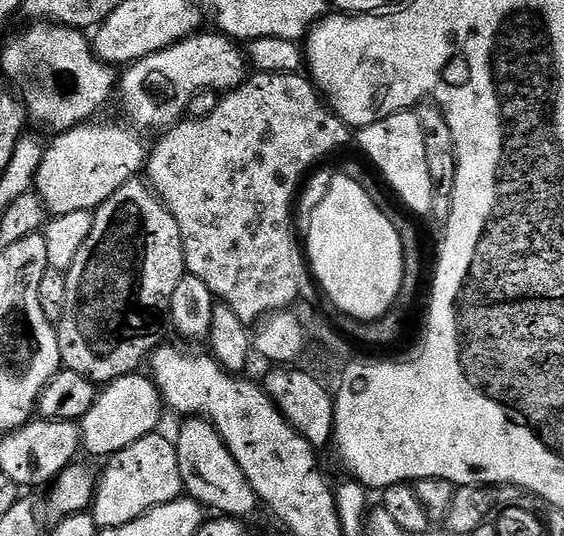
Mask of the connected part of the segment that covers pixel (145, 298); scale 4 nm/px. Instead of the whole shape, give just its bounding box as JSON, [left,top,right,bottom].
[56,181,186,384]

